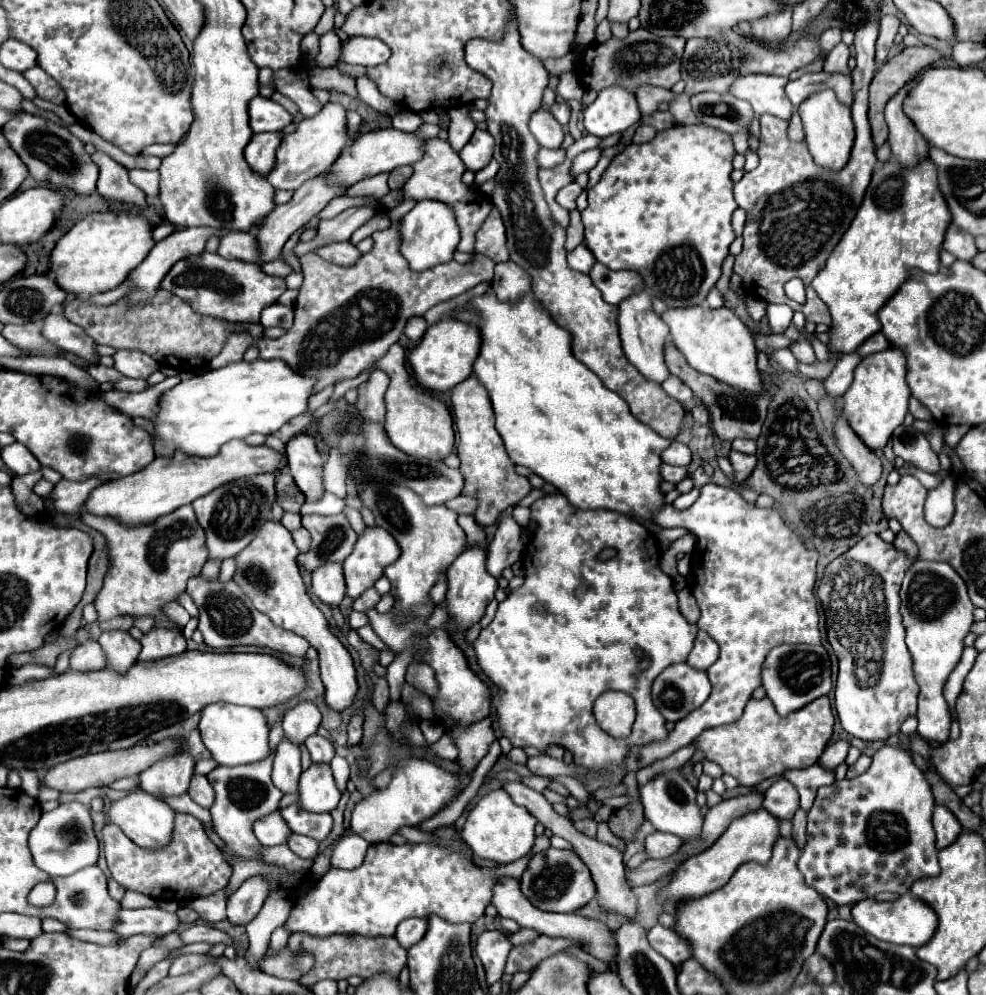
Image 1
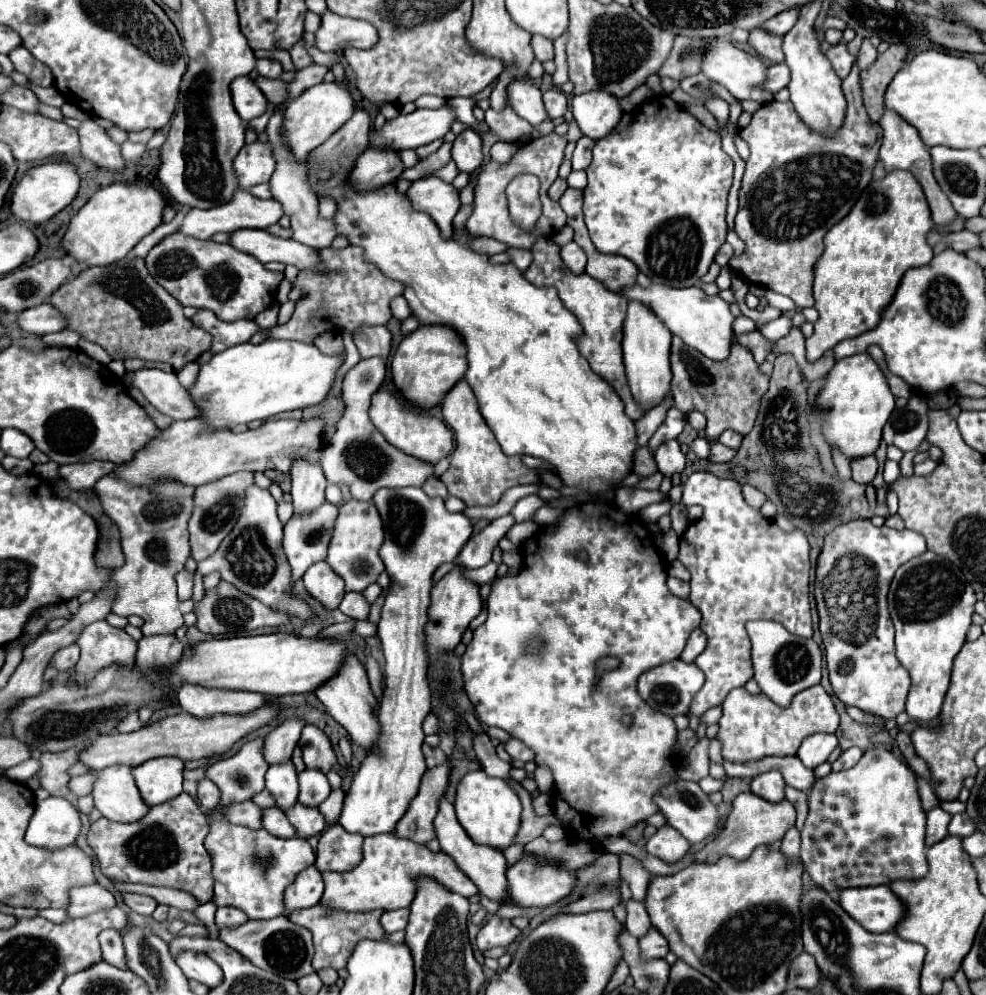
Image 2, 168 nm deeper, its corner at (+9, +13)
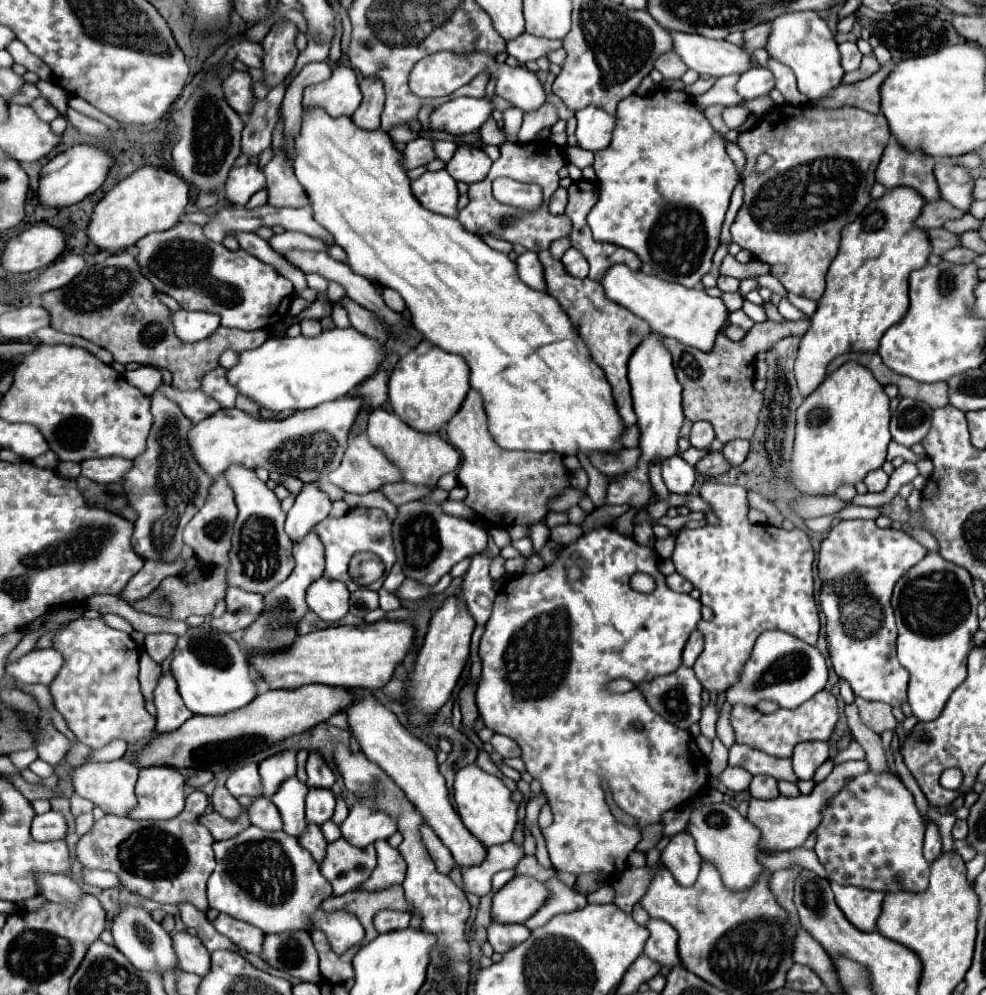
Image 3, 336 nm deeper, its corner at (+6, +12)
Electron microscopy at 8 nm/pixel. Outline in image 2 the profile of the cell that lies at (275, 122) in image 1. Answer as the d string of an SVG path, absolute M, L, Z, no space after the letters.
M239 76L231 82L231 96L233 96L233 106L243 122L261 116L267 108L267 98L249 76Z

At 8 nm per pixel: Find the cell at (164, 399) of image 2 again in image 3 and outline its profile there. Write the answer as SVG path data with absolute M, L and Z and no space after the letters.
M164 381L156 391L166 395L170 401L178 403L184 417L188 417L192 423L198 423L198 421L214 415L220 409L220 405L214 399L210 399L208 395L204 395L202 391L180 391L174 385L166 385Z

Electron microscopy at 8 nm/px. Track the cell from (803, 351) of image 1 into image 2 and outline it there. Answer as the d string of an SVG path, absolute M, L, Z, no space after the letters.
M779 316L777 320L771 320L767 324L763 324L759 328L759 332L767 338L767 340L779 340L783 336L787 336L791 330L791 320L785 318L785 316Z

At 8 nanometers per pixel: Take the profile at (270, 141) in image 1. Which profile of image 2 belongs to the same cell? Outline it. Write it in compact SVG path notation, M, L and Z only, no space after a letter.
M257 140L253 144L243 146L233 160L233 170L239 182L239 190L249 190L251 186L269 182L275 170L275 160L269 144Z

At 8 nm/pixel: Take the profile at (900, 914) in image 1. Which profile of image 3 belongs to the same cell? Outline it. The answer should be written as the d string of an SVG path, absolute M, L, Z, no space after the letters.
M832 883L832 891L836 895L836 903L846 915L846 919L858 927L860 931L874 931L876 921L882 913L882 891L870 891L862 887L844 887Z

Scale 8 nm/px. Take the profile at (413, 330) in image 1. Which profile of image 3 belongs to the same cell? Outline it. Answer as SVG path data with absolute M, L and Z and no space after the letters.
M384 289L384 291L382 291L382 299L386 301L386 305L388 305L392 311L398 311L398 313L404 313L404 311L406 311L404 299L402 299L394 289Z

